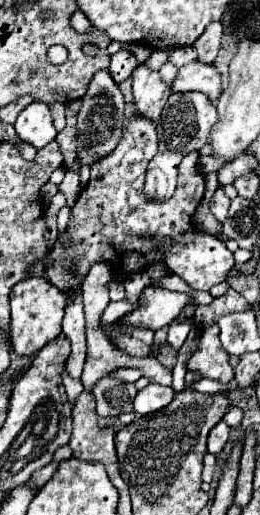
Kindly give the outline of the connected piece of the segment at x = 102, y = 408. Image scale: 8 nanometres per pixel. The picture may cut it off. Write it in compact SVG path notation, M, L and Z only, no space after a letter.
M113 376L101 378L93 396L97 400L97 416L119 416L125 412L133 412L133 398L137 390L133 384L125 384Z

